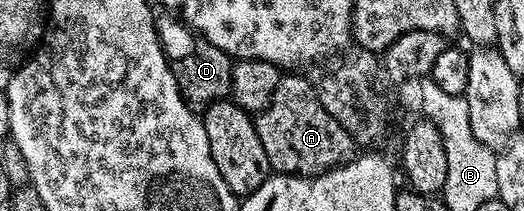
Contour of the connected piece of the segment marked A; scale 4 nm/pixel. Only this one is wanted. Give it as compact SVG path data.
M288 73L278 81L278 89L274 89L274 97L265 111L259 112L255 116L256 132L258 141L262 141L262 149L266 149L269 168L273 172L281 175L321 175L324 171L329 171L335 167L340 167L343 163L349 163L357 154L358 144L322 109L319 90L308 79L303 79L303 74Z

